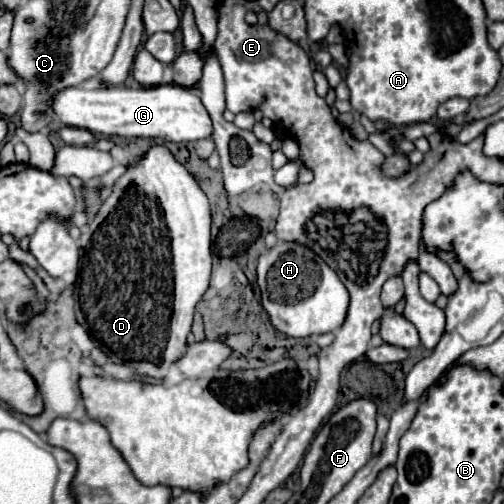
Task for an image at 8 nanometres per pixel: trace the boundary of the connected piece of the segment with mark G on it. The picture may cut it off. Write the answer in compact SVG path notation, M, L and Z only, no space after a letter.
M163 84L155 88L63 88L53 94L51 110L65 126L85 128L105 136L145 136L169 142L197 142L211 136L211 120L199 98L187 88Z

